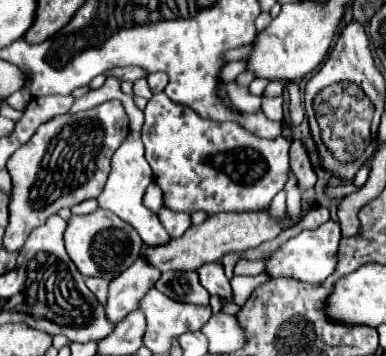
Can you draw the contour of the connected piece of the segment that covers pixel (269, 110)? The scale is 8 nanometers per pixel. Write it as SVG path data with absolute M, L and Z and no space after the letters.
M262 98L262 112L270 120L282 120L282 98Z

